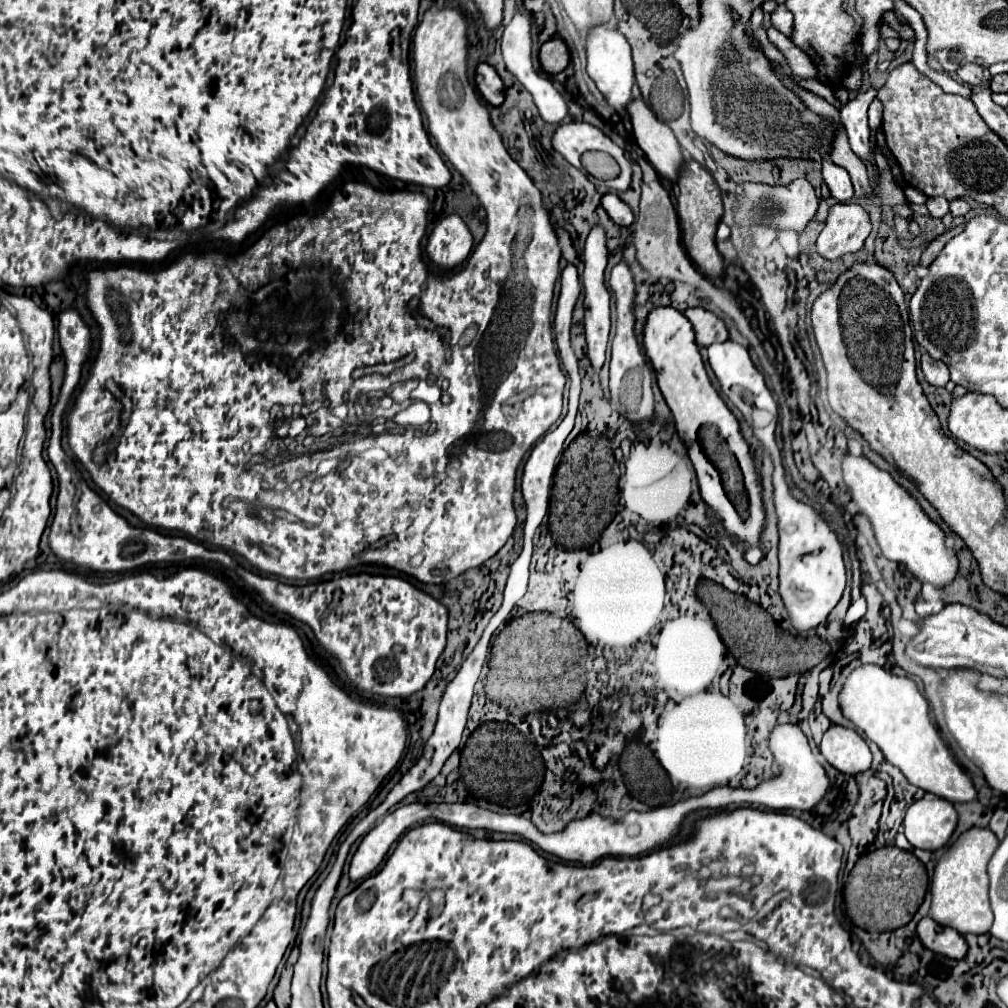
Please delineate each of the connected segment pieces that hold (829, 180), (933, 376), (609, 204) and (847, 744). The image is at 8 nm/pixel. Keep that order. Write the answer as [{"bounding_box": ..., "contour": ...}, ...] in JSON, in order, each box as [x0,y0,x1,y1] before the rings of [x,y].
[{"bounding_box":[823,159,853,201],"contour":[[[823,159],[823,181],[827,183],[831,195],[837,199],[837,201],[847,201],[853,197],[853,189],[851,189],[851,177],[847,173],[847,169],[835,165],[833,161],[827,161]]]},{"bounding_box":[921,353,949,387],"contour":[[[925,353],[923,359],[921,359],[921,369],[925,373],[925,379],[931,385],[939,385],[939,387],[947,385],[947,381],[949,381],[949,369],[947,369],[947,365],[943,361],[935,361],[935,359],[929,357],[929,353]]]},{"bounding_box":[601,193,633,227],"contour":[[[607,193],[607,195],[603,195],[601,205],[603,205],[603,209],[607,211],[607,215],[609,215],[617,225],[629,227],[629,225],[633,223],[633,211],[631,211],[629,205],[623,203],[615,193]]]},{"bounding_box":[819,725,871,775],"contour":[[[831,725],[823,735],[819,751],[837,771],[847,775],[857,775],[871,767],[871,751],[855,729]]]}]

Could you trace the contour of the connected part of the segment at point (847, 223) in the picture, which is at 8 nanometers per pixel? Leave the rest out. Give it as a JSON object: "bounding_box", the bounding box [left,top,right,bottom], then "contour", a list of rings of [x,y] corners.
{"bounding_box":[817,203,871,259],"contour":[[[837,203],[829,209],[825,229],[817,239],[817,253],[825,259],[839,259],[863,247],[871,233],[869,215],[855,203]]]}

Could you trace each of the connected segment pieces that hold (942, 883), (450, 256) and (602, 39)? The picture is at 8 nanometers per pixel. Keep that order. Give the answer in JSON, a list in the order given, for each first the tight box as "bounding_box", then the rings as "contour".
[{"bounding_box":[929,827,999,935],"contour":[[[973,827],[945,851],[945,855],[935,865],[933,881],[931,881],[931,911],[929,915],[939,923],[953,927],[961,935],[967,933],[989,933],[993,913],[989,903],[989,877],[987,863],[999,845],[997,835],[991,829]]]},{"bounding_box":[425,215,473,271],"contour":[[[449,215],[429,233],[425,253],[435,267],[451,271],[465,263],[471,253],[471,247],[473,237],[463,219],[459,215]]]},{"bounding_box":[587,23,635,119],"contour":[[[613,23],[591,29],[587,37],[587,73],[595,81],[607,103],[613,107],[613,111],[629,119],[627,105],[635,99],[635,69],[631,61],[631,47]]]}]

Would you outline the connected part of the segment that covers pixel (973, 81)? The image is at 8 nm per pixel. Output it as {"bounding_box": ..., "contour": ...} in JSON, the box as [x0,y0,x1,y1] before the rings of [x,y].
{"bounding_box":[957,65,983,85],"contour":[[[963,65],[957,69],[957,75],[963,83],[969,83],[969,85],[979,85],[983,81],[983,67],[979,65]]]}

